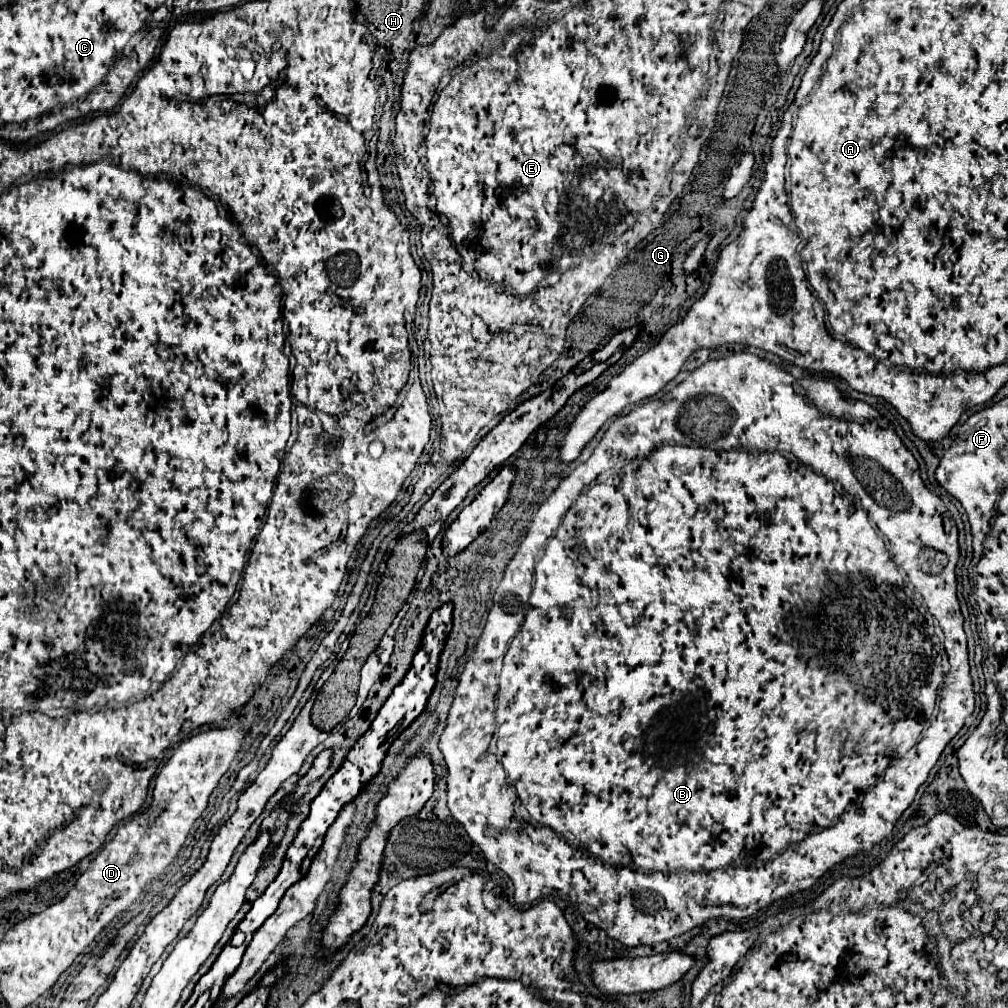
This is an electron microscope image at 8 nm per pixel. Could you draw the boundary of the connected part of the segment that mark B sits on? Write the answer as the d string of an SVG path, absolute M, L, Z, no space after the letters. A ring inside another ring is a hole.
M744 351L744 353L736 353L736 355L732 355L732 357L726 357L726 359L716 359L716 361L708 361L708 363L704 363L704 365L702 365L702 367L698 367L698 369L696 369L696 371L692 371L692 373L690 373L690 375L688 375L688 379L686 379L686 381L682 381L682 383L680 383L680 385L678 385L678 387L676 387L676 389L672 389L672 391L670 391L670 393L666 393L666 395L664 395L664 397L662 397L662 399L656 399L656 401L648 401L648 403L644 403L644 405L640 405L640 407L636 407L636 409L632 409L632 411L630 411L630 413L626 413L626 415L620 415L620 417L616 417L616 419L614 419L614 421L612 421L612 423L610 423L610 427L608 427L608 429L606 429L606 433L604 433L604 437L602 437L602 439L600 439L600 443L598 443L598 445L596 445L596 449L594 449L594 451L592 451L592 455L590 455L590 457L588 457L588 461L584 461L584 463L582 463L582 465L578 465L578 467L576 467L576 469L574 469L574 471L572 471L572 473L570 473L570 475L566 475L566 477L564 477L564 479L562 479L562 483L560 483L560 485L558 485L558 489L556 489L556 491L554 491L554 493L552 493L552 497L550 497L550 499L548 499L548 501L546 501L546 503L542 503L542 507L540 507L540 509L538 509L538 513L536 513L536 515L534 515L534 521L532 521L532 527L530 527L530 531L528 531L528 535L526 535L526 537L524 537L524 541L522 541L522 543L520 543L520 547L518 547L518 551L516 551L516 555L514 555L514 557L512 557L512 561L510 561L510 563L508 563L508 567L506 567L506 571L504 571L504 579L502 579L502 581L500 581L500 585L498 585L498 589L496 589L496 593L494 593L494 599L492 599L492 601L494 601L494 605L492 605L492 609L490 609L490 613L488 613L488 621L486 621L486 625L484 625L484 631L482 631L482 635L480 635L480 639L478 639L478 643L482 643L482 659L476 659L476 658L474 658L474 656L473 656L473 654L472 654L472 656L471 656L471 657L470 657L470 658L469 658L469 659L468 659L468 661L467 661L467 662L466 662L466 663L465 663L465 667L464 667L464 673L462 673L462 675L460 675L460 676L459 676L459 682L458 682L458 686L457 686L457 687L456 687L456 690L455 690L455 693L454 693L454 701L452 701L452 707L450 707L450 713L448 713L448 719L446 719L446 727L444 727L444 731L442 731L442 735L440 735L440 751L442 751L442 755L444 755L444 761L446 761L446 765L448 765L448 809L450 809L450 811L452 811L452 815L454 815L454 819L458 819L458 821L460 821L460 823L462 823L462 825L464 825L464 829L466 829L466 831L468 831L468 835L470 835L470 839L472 839L472 841L474 841L474 843L476 843L476 845L480 845L480 849L482 849L482 853L484 853L484 855L486 855L486 859L488 859L488 861L492 861L492 863L494 863L494 865L496 865L496 867L500 867L500 869L502 869L502 871L504 871L504 873L506 873L506 875L508 875L508 877L510 877L510 879L512 879L512 883L514 883L514 887L516 887L516 891L514 891L514 899L516 899L516 903L518 903L518 905L528 905L528 903L534 903L534 901L536 901L536 899L540 899L540 897L542 897L542 895L544 895L544 893L546 893L546 889L548 889L548 891L564 891L564 893L568 893L568 897L570 897L570 899L572 899L572 903L574 903L574 909L578 909L578 911L580 911L580 913L582 913L582 917L584 917L584 919L586 919L586 921L590 921L590 923L594 923L594 925L596 925L596 927L600 927L600 929L604 929L604 931L606 931L606 933L608 933L608 937L612 937L612 939L618 939L618 941L620 941L620 943L624 943L624 945L628 945L628 947L636 947L636 945L656 945L656 943L662 943L662 941L668 941L668 939L672 939L672 937L678 937L678 935L682 935L682 933L686 933L686 931L692 931L692 929L694 929L694 927L700 927L700 925L702 925L702 923L706 923L706 921L708 921L708 919L716 919L716 917L728 917L728 919L742 919L742 917L750 917L750 915L754 915L754 913L756 913L756 911L760 911L760 909L764 909L764 907L768 907L768 905L772 905L772 903L774 903L774 901L778 901L778 899L786 899L786 897L790 897L790 895L794 895L794 893L798 893L798 891L804 891L804 889L810 889L810 887L812 887L812 885L814 885L814 883L816 883L816 881L818 881L818 879L820 879L820 877L822 877L822 875L824 875L824 873L826 873L826 871L828 871L828 869L832 869L832 867L834 867L834 865L838 865L838 863L842 863L842 861L846 861L846 859L850 859L850 857L858 857L858 855L862 855L862 853L868 853L868 851L872 851L872 847L874 847L874 845L876 845L876 843L880 843L880 841L882 841L882 839L886 839L886 837L888 837L888 835L890 835L890 833L892 833L892 829L894 829L894 825L896 825L896 821L898 821L898 819L900 819L900 815L902 815L902 813L904 813L904 811L906 811L906 809L908 809L908 807L910 807L910 805L912 805L912 801L914 801L914 797L916 797L916 791L918 791L918 787L920 787L920 785L922 785L922 783L924 783L924 781L926 781L926 779L928 779L928 773L930 773L930 769L932 769L932 767L934 767L934 765L936 765L936 761L938 761L938 757L940 757L940 753L942 753L942 751L944 751L944 747L946 747L946 745L948 745L948 743L950 743L950 739L952 739L952 737L954 737L954 735L956 735L956 733L958 733L958 731L960 731L960 729L962 729L962 725L964 725L964 724L965 724L965 721L966 721L966 719L968 719L968 717L970 717L970 715L972 715L972 713L973 713L973 711L974 711L974 709L975 709L975 694L974 694L974 691L972 691L972 679L971 679L971 676L970 676L970 665L969 665L969 660L968 660L968 649L966 649L966 635L964 635L964 617L962 617L962 611L960 611L960 603L958 603L958 597L956 597L956 563L958 563L958 557L960 557L960 545L958 545L958 529L956 529L956 523L954 523L954 519L952 519L952 515L950 515L950 511L948 511L948 509L944 509L944 505L942 505L942 499L940 499L940 497L936 497L936 495L934 495L934 493L930 493L930 491L928 491L928 489L926 489L926 487L924 487L924 481L922 481L922 477L920 477L920 469L918 469L918 461L916 461L916 459L914 459L914 455L912 455L912 453L910 453L910 451L908 451L908 449L906 449L906 445L904 445L904 443L902 443L902 441L900 441L900 437L898 437L898 435L896 435L896 431L894 431L894 427L892 427L892 425L890 425L890 421L888 421L888 419L886 419L886 417L882 417L882 415L880 415L880 413L878 413L878 411L876 411L876 409L874 409L874 407L870 407L870 405L868 405L868 403L864 403L864 401L854 401L854 399L848 399L848 397L844 397L844 395L842 395L842 393L840 393L840 391L838 391L838 389L836 389L836 387L834 387L834 385L832 385L832 383L830 383L830 381L812 381L812 379L802 379L802 385L800 385L800 383L798 383L798 379L794 379L794 377L792 377L792 375L790 375L790 373L786 373L786 371L782 371L782 369L780 369L780 367L776 367L776 365L772 365L772 363L768 363L768 361L766 361L766 359L762 359L762 357L758 357L758 355L754 355L754 353L748 353L748 351ZM776 449L778 449L778 451L780 451L780 453L782 453L782 451L788 451L788 453L792 453L792 455L794 455L794 457L798 457L798 459L800 459L800 461L798 461L798 459L786 459L786 457L784 457L784 455L780 455L780 453L776 453ZM624 459L628 459L628 461L630 461L630 459L632 459L632 461L630 461L630 463L620 463L620 465L618 465L618 467L614 467L614 471L610 471L610 473L608 473L608 475L604 475L604 477L602 477L602 479L598 479L598 475L602 475L602 473L604 473L604 471L608 471L608 469L612 469L612 465L616 465L616 463L618 463L618 461L624 461ZM828 479L834 479L834 481L838 481L838 483L840 483L840 485L842 485L842 487L844 487L844 491L842 491L842 489L838 489L838 487L836 487L836 485L834 485L834 483L832 483L832 481L828 481ZM868 593L874 593L874 599L868 599ZM947 653L948 653L948 656L947 656L947 657L948 657L948 659L950 659L950 671L948 671L948 673L946 673L946 677L944 677L944 671L942 671L942 655L943 655L943 654L946 654L946 655L947 655ZM938 691L940 691L940 711L938 711L938 715L936 715L936 719L934 719L934 721L932 721L932 725L930 725L930 727L928 727L928 729L926 729L926 721L930 721L930 719L932 719L932 717L934 717L934 707L936 707L936 699L938 699ZM496 693L498 693L498 707L496 707L496 723L498 723L498 755L494 755L494 756L495 756L495 757L494 757L494 763L478 763L478 759L480 759L480 757L482 757L482 755L486 755L486 753L488 753L488 745L490 745L490 739L492 739L492 735L494 735L494 729L496 729L496 728L497 728L497 724L496 724L496 723L494 723L494 701L496 701ZM506 775L508 775L508 781L514 781L514 789L516 789L516 793L518 793L518 797L520 797L520 801L522 801L522 805L524 805L524 807L526 807L526 809L528 809L528 813L530 813L530 815L532 815L532 819L536 819L536 821L538 821L538 823L540 823L540 825L544 825L544 827L540 827L540 829L534 829L534 827L530 827L530 825L526 825L526 823L522 823L522 821L520 821L520 819L514 819L514 823L510 823L510 817L512 817L512 815L514 815L514 803L518 803L518 797L516 797L516 795L514 795L514 789L512 789L512 787L510 787L510 785L508 785L508 781L506 781Z

